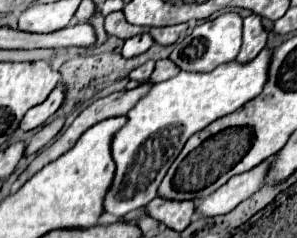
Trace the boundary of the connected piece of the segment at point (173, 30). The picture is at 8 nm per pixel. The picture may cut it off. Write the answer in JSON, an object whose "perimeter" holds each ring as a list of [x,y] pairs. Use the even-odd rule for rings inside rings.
{"perimeter":[[[188,24],[164,26],[164,28],[150,28],[150,36],[154,38],[156,44],[160,44],[160,46],[170,46],[170,44],[174,44],[186,30],[188,30]]]}

